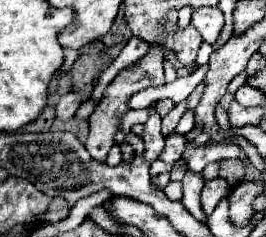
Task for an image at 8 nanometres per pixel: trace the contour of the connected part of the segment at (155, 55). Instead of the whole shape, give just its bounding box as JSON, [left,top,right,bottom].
[85,43,165,161]

